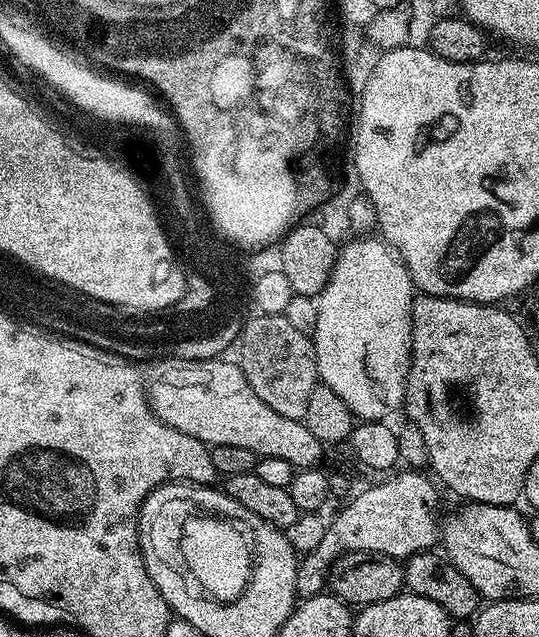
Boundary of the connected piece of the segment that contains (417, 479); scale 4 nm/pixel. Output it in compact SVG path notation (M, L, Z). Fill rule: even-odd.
M420 471L400 472L385 476L380 479L385 481L362 490L356 498L353 496L347 502L349 505L333 521L327 522L322 543L299 558L296 566L297 598L325 592L332 564L347 553L385 553L387 557L407 559L415 553L431 550L437 544L436 508L440 505L440 497L436 494L437 482Z

